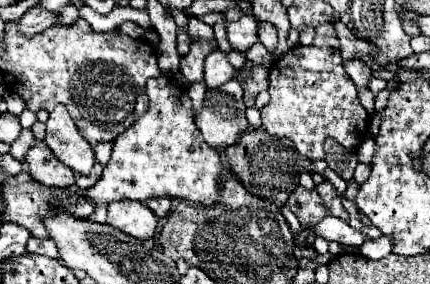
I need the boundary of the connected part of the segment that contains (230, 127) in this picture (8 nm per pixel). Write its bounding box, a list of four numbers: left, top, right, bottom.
[194,80,248,148]

